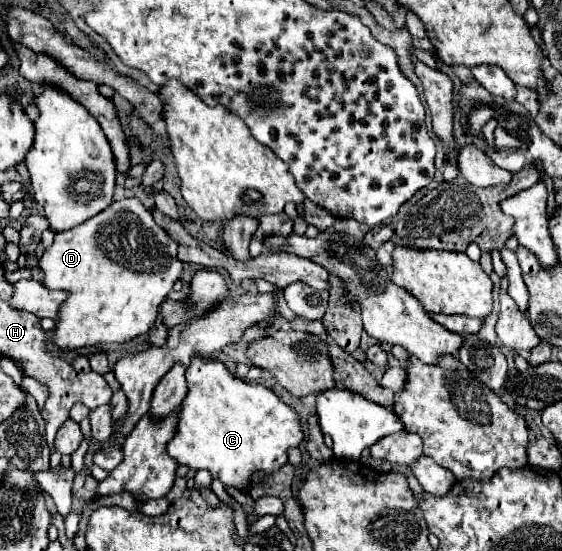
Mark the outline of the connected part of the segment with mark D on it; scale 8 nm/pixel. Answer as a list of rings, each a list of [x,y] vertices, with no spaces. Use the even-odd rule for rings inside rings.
[[[125,197],[121,201],[113,201],[107,209],[87,219],[79,227],[57,233],[53,245],[41,255],[39,269],[43,271],[43,283],[49,289],[69,291],[69,299],[59,309],[53,341],[61,349],[77,349],[99,343],[125,343],[153,329],[159,305],[183,273],[183,263],[177,257],[177,243],[167,235],[163,227],[155,223],[151,211],[145,209],[137,197]]]

